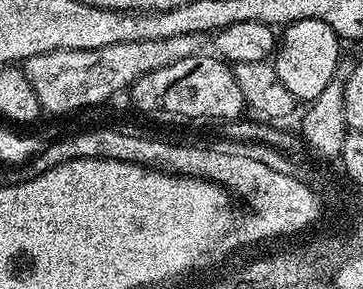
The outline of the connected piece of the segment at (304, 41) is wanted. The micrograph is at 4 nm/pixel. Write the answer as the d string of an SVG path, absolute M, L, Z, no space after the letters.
M314 18L292 22L282 31L273 63L279 80L282 80L296 101L313 101L333 79L341 60L339 45L341 39L334 29L325 21Z

